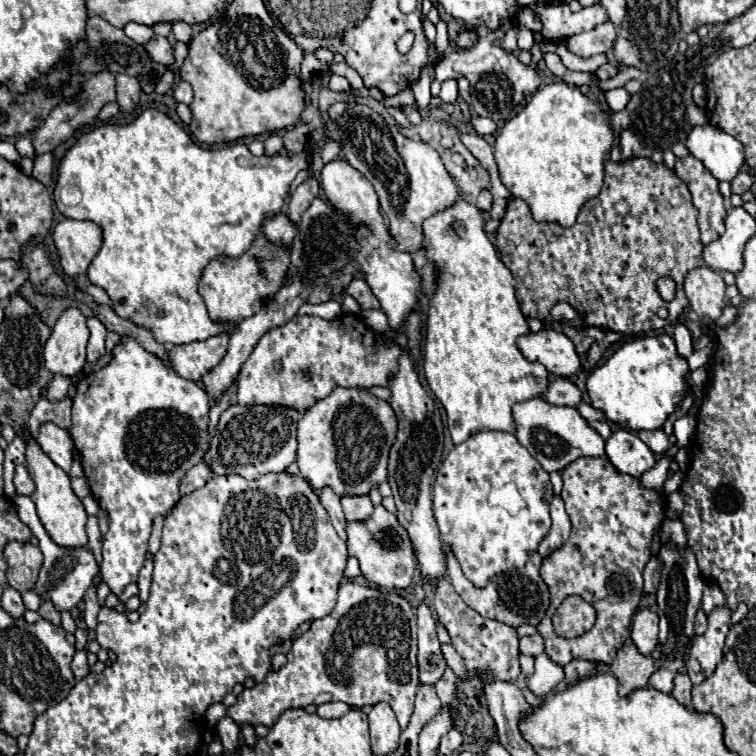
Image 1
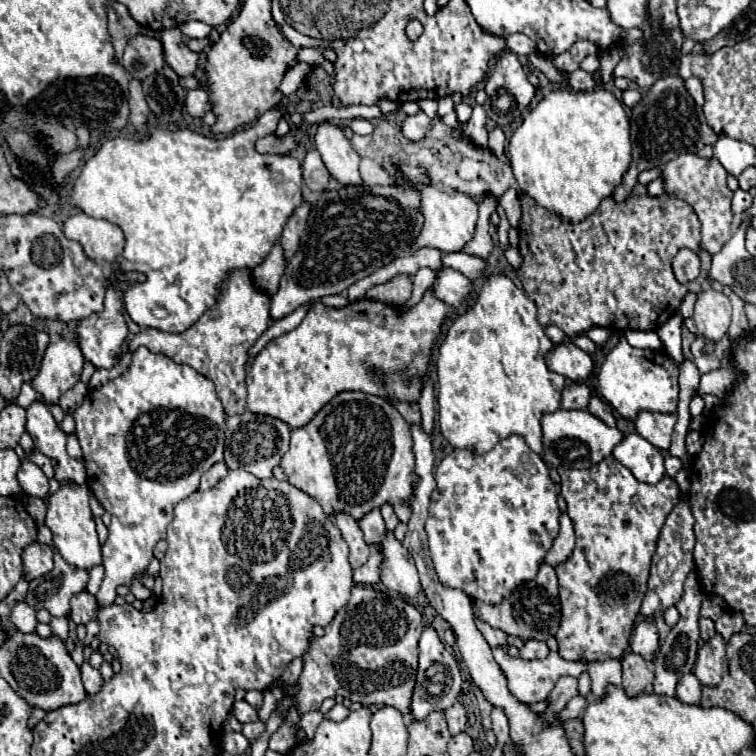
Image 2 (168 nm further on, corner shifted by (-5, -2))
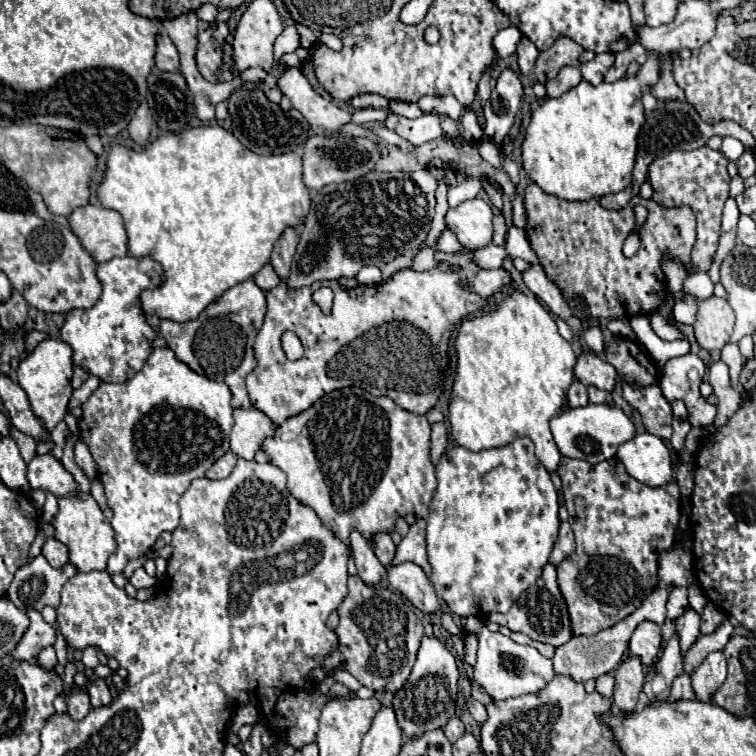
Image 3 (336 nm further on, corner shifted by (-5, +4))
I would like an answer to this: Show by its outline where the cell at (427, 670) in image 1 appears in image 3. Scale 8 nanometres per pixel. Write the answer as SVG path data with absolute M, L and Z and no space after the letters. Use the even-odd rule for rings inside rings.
M423 636L413 672L405 682L405 686L393 698L397 722L407 738L419 736L425 730L443 728L447 724L447 720L455 714L457 682L459 682L459 668L455 656L447 650L447 646L441 640L433 636Z

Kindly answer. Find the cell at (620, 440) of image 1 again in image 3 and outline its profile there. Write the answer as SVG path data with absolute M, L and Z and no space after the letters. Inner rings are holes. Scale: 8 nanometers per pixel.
M637 434L617 450L617 458L627 472L647 486L663 486L673 480L671 452L659 436Z

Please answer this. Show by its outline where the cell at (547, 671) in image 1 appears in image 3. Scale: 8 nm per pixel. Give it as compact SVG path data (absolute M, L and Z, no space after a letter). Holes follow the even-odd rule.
M487 626L479 632L479 652L475 664L475 678L473 682L483 688L493 700L507 700L513 696L523 694L537 694L553 680L553 662L541 656L531 646L521 646L511 638L503 636L501 632L491 632Z

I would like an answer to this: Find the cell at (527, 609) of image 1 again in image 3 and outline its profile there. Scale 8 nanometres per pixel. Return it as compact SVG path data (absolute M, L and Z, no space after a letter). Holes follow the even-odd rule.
M545 564L543 574L535 582L535 586L527 588L519 596L519 600L509 608L509 612L505 612L505 614L489 614L487 622L497 622L499 626L507 626L509 630L523 632L529 638L545 642L545 644L551 644L555 648L565 644L573 634L571 634L571 626L569 626L567 606L565 606L565 600L563 600L563 596L559 592L559 586L557 586L555 566L553 564Z

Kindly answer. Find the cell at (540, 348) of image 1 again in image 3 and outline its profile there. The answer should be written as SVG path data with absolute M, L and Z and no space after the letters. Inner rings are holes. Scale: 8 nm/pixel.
M585 350L581 356L577 356L575 362L575 378L579 382L583 382L585 386L597 386L603 390L613 390L615 382L617 382L617 372L611 364L603 362L597 354Z

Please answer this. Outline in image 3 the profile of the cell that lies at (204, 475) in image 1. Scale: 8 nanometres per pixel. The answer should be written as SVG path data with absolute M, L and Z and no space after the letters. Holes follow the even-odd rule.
M227 452L225 456L221 456L209 470L207 470L207 478L211 478L211 480L219 480L219 478L227 478L231 472L233 472L233 468L235 468L235 462L237 462L237 456L233 454L233 452Z

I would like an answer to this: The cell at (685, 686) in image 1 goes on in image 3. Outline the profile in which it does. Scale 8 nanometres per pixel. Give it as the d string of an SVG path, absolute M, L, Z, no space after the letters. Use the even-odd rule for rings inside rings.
M681 674L677 676L677 680L673 680L673 688L671 688L671 696L669 700L693 700L695 692L691 686L691 674Z

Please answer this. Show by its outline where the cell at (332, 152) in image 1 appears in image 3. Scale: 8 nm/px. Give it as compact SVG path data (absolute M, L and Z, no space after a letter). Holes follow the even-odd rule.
M363 108L355 110L351 116L353 124L365 124L365 122L383 122L387 118L387 110L375 110L375 108Z

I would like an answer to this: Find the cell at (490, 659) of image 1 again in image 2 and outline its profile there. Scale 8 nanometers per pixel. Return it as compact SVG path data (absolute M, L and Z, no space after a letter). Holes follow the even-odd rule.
M475 620L475 624L477 624L477 630L483 634L483 638L487 640L489 646L505 646L507 648L507 640L505 640L505 634L501 630L497 630L497 628L481 622L481 620Z

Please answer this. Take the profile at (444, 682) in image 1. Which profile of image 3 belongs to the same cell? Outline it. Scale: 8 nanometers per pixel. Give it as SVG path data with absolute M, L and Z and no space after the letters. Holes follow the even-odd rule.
M453 716L453 718L449 720L449 724L445 724L445 736L447 736L451 742L455 742L463 732L465 732L465 726L463 726L463 722L461 722L457 716Z

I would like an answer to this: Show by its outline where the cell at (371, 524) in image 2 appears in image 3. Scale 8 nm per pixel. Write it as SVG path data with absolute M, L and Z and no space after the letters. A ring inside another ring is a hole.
M377 532L377 536L373 536L373 552L379 558L379 562L383 566L389 566L393 556L395 556L395 544L391 540L391 536L387 532Z

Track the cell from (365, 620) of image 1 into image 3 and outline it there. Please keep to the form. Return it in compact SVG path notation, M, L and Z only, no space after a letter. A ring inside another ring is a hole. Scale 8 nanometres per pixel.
M351 576L349 594L337 612L337 646L329 652L329 656L325 656L321 664L325 674L333 676L345 670L365 688L397 694L397 688L403 688L411 674L413 660L423 638L423 624L409 600L405 600L401 592L381 586L367 586L359 576Z

